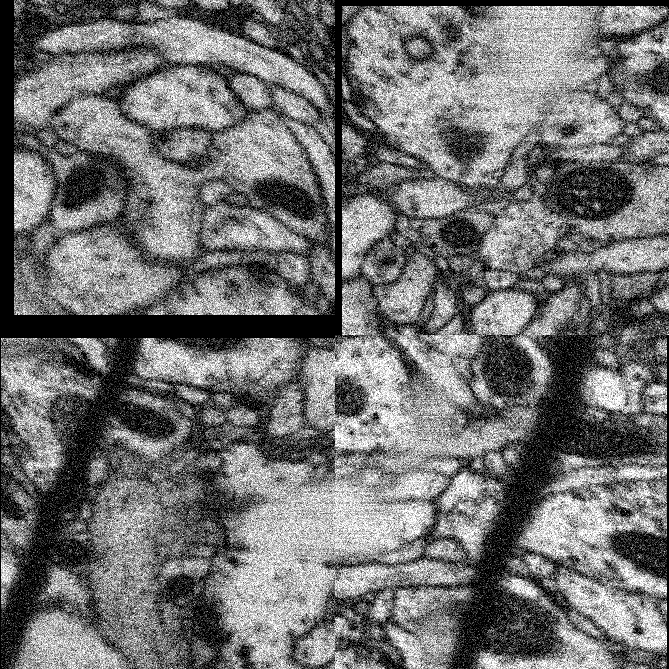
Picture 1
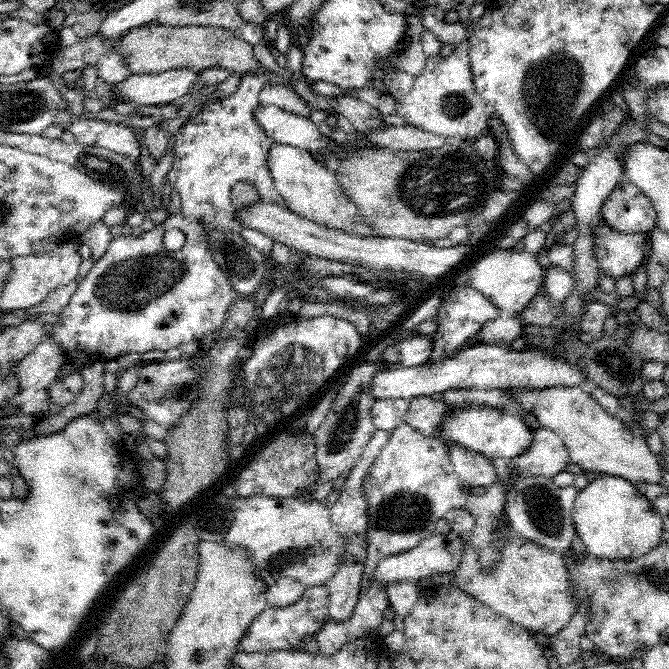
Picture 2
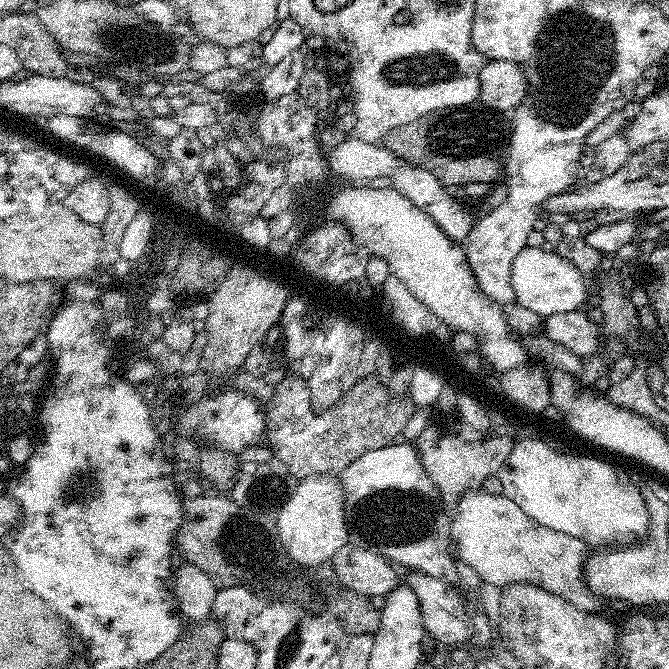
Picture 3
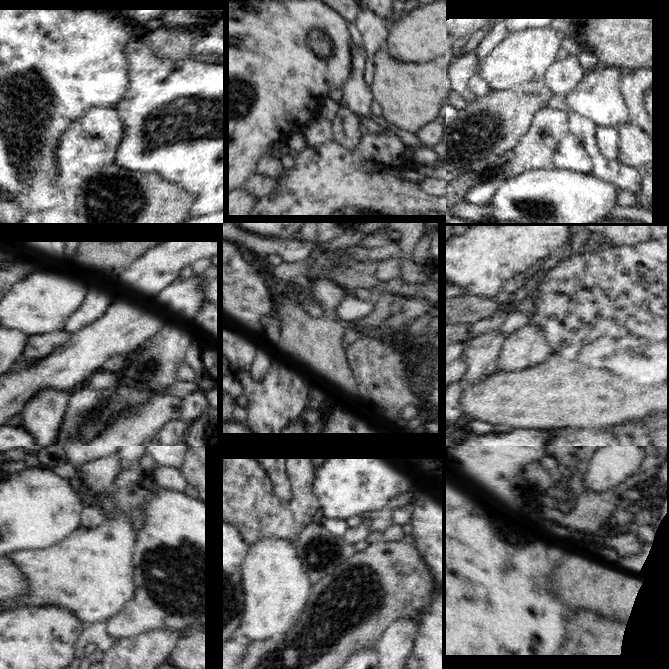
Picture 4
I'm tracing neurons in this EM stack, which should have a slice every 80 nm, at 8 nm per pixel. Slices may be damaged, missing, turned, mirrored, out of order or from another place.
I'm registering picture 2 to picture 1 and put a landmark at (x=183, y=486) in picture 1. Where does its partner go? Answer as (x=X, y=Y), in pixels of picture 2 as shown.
(x=143, y=470)

